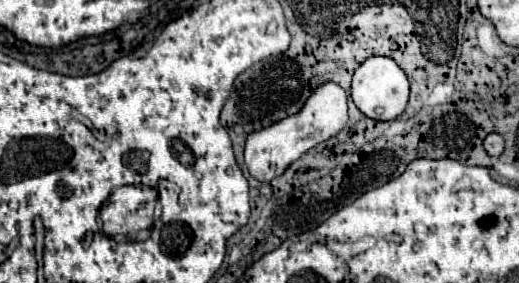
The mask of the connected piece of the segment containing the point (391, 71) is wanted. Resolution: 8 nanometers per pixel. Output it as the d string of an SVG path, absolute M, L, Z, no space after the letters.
M371 56L367 58L353 74L351 98L355 106L373 120L395 120L403 114L409 98L409 80L401 66L387 56Z

